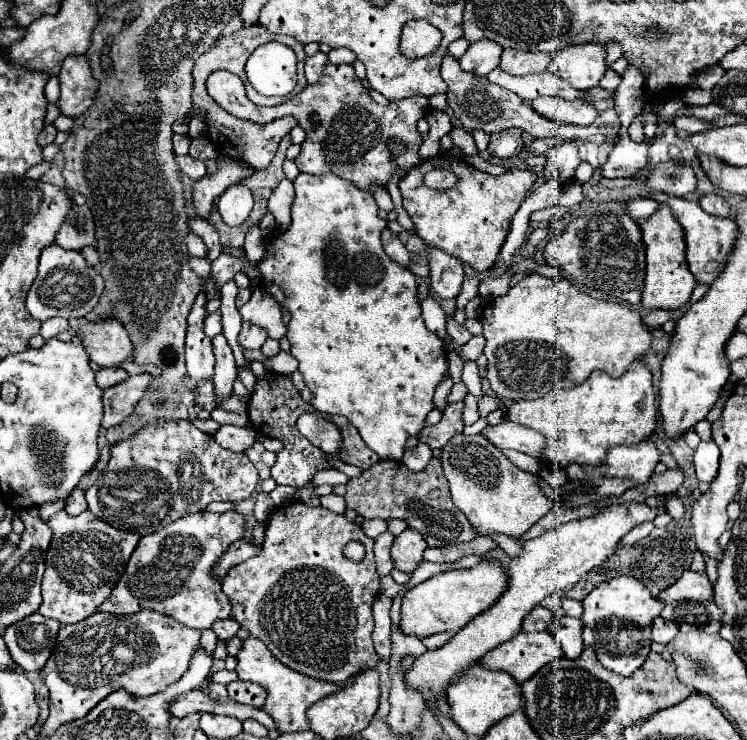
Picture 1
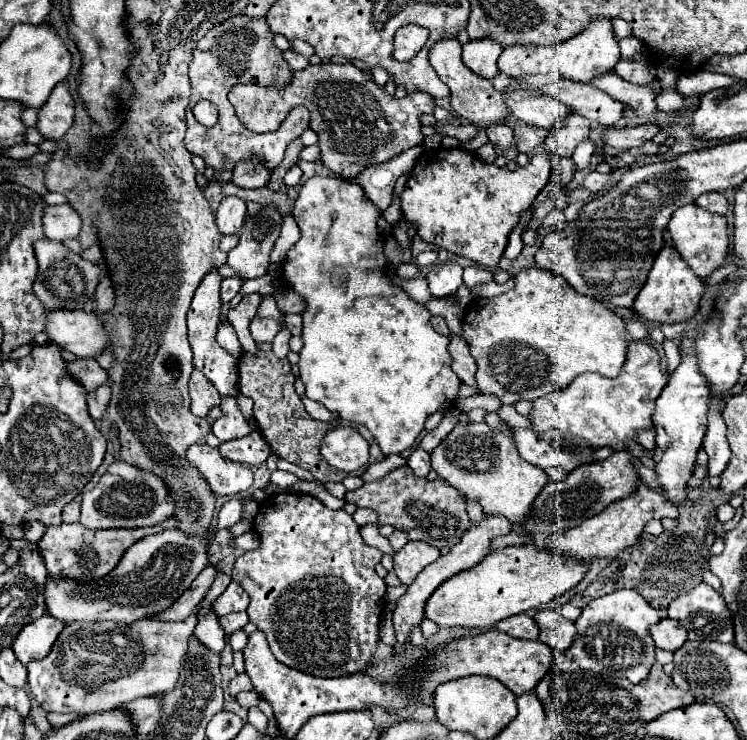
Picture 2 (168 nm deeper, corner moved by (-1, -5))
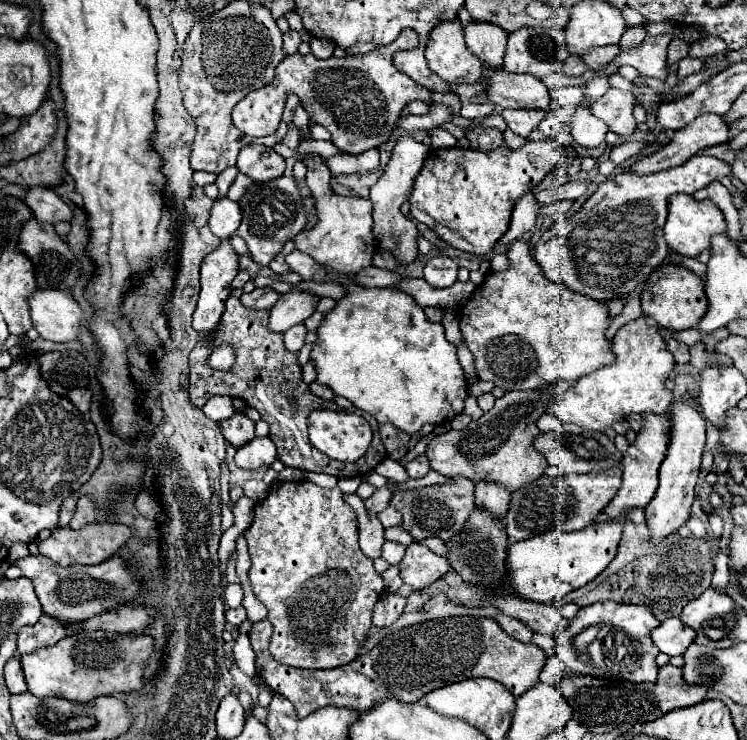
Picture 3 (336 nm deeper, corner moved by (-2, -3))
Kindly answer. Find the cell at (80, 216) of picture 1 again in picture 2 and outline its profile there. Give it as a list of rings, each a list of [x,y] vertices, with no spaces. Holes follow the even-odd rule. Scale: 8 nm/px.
[[[70,205],[46,207],[44,211],[44,233],[48,239],[58,243],[66,239],[78,239],[82,231],[82,217]]]

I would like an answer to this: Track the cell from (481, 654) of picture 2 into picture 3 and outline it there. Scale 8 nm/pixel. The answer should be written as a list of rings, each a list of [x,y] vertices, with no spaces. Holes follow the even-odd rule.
[[[445,617],[445,619],[433,619],[425,621],[419,625],[413,625],[409,629],[399,629],[391,635],[387,635],[383,641],[379,641],[371,651],[359,655],[355,661],[337,667],[337,669],[327,669],[327,671],[309,671],[309,669],[295,669],[287,667],[281,663],[267,663],[267,639],[273,633],[273,625],[269,619],[263,619],[259,623],[253,623],[253,629],[249,631],[251,647],[255,651],[255,665],[257,665],[257,675],[265,679],[265,683],[275,691],[281,693],[285,699],[289,699],[299,717],[307,717],[319,707],[327,705],[337,705],[337,707],[347,707],[353,711],[367,711],[371,705],[379,703],[381,699],[397,699],[403,703],[415,703],[421,697],[425,697],[429,691],[445,687],[449,683],[465,681],[471,677],[487,677],[503,683],[515,697],[523,695],[527,689],[535,687],[539,683],[539,673],[545,667],[545,653],[533,645],[533,643],[521,643],[513,637],[509,637],[493,619],[487,617]]]

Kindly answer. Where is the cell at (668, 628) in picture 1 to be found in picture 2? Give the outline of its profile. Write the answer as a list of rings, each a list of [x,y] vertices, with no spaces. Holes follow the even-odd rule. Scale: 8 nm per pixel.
[[[662,619],[654,627],[650,627],[650,635],[656,647],[666,651],[676,651],[686,641],[686,629],[682,629],[682,625],[674,619]]]

